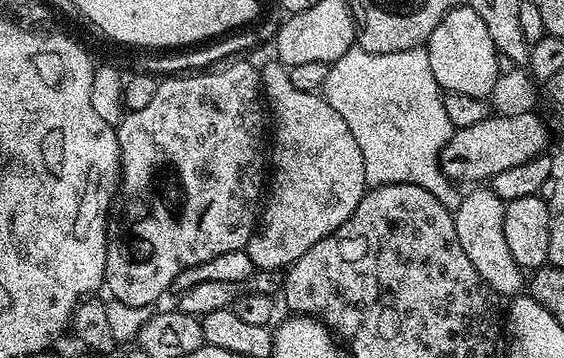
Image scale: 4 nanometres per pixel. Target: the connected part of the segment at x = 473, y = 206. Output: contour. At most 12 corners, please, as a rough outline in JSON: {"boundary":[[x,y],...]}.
{"boundary":[[475,186],[453,209],[457,239],[500,297],[524,291],[505,242],[507,205]]}

